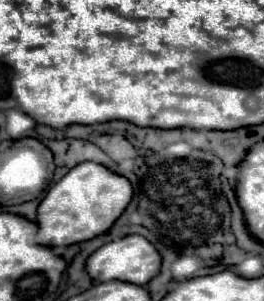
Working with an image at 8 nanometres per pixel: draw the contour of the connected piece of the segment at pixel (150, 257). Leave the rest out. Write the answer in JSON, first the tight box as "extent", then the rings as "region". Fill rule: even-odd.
{"extent":[87,235,161,285],"region":[[[127,235],[119,241],[111,241],[103,247],[99,247],[87,261],[87,273],[95,283],[105,281],[129,281],[135,285],[147,285],[153,277],[161,273],[161,255],[159,251],[141,235]]]}

